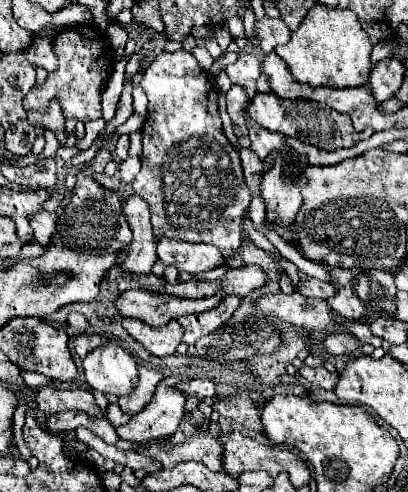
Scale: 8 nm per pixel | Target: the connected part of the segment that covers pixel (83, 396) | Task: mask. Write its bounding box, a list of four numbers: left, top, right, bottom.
[35,387,101,417]

